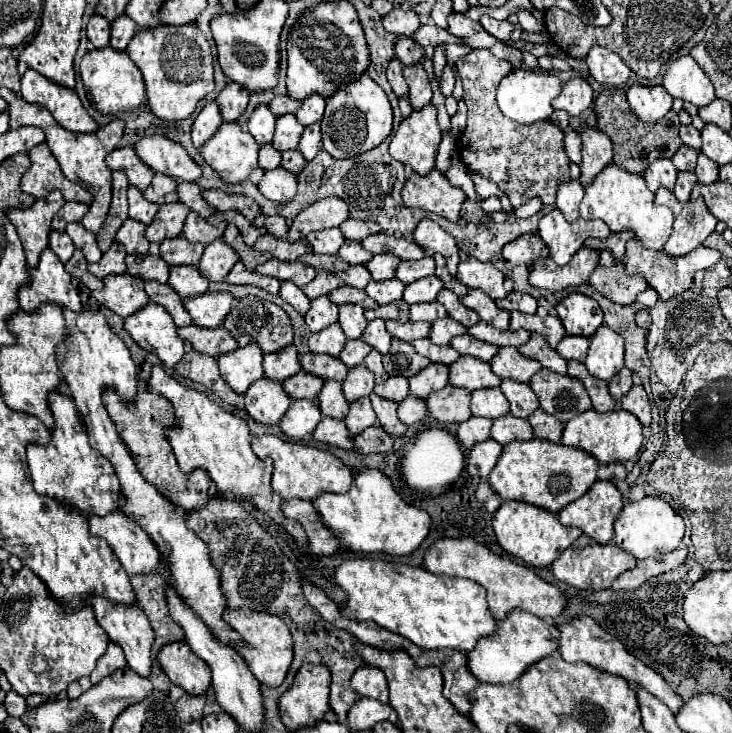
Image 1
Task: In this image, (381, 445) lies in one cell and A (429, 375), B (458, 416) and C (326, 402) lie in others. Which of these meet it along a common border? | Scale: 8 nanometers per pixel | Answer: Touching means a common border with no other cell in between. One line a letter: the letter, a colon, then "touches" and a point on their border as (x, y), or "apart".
A: apart
B: apart
C: apart

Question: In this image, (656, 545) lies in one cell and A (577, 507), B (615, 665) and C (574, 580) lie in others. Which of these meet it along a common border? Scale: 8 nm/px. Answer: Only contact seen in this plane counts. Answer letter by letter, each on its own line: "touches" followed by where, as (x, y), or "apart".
A: touches (614, 523)
B: apart
C: touches (624, 550)

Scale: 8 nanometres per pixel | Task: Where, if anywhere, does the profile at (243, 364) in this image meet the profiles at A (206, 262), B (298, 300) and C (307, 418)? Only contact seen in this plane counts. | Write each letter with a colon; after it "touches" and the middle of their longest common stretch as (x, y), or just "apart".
A: apart
B: apart
C: apart

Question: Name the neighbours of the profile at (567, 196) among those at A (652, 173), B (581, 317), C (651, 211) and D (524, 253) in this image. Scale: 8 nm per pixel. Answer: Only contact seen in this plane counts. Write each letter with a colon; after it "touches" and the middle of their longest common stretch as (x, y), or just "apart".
A: apart
B: apart
C: touches (581, 200)
D: apart

